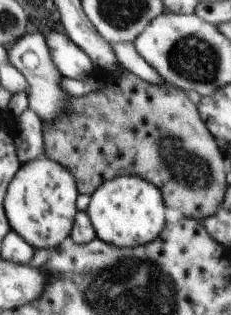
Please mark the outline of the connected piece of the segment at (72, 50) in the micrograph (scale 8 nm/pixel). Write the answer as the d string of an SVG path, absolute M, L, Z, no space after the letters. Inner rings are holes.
M51 30L46 37L53 64L58 68L63 78L84 80L90 77L93 69L92 59L77 47L67 33L57 33Z

